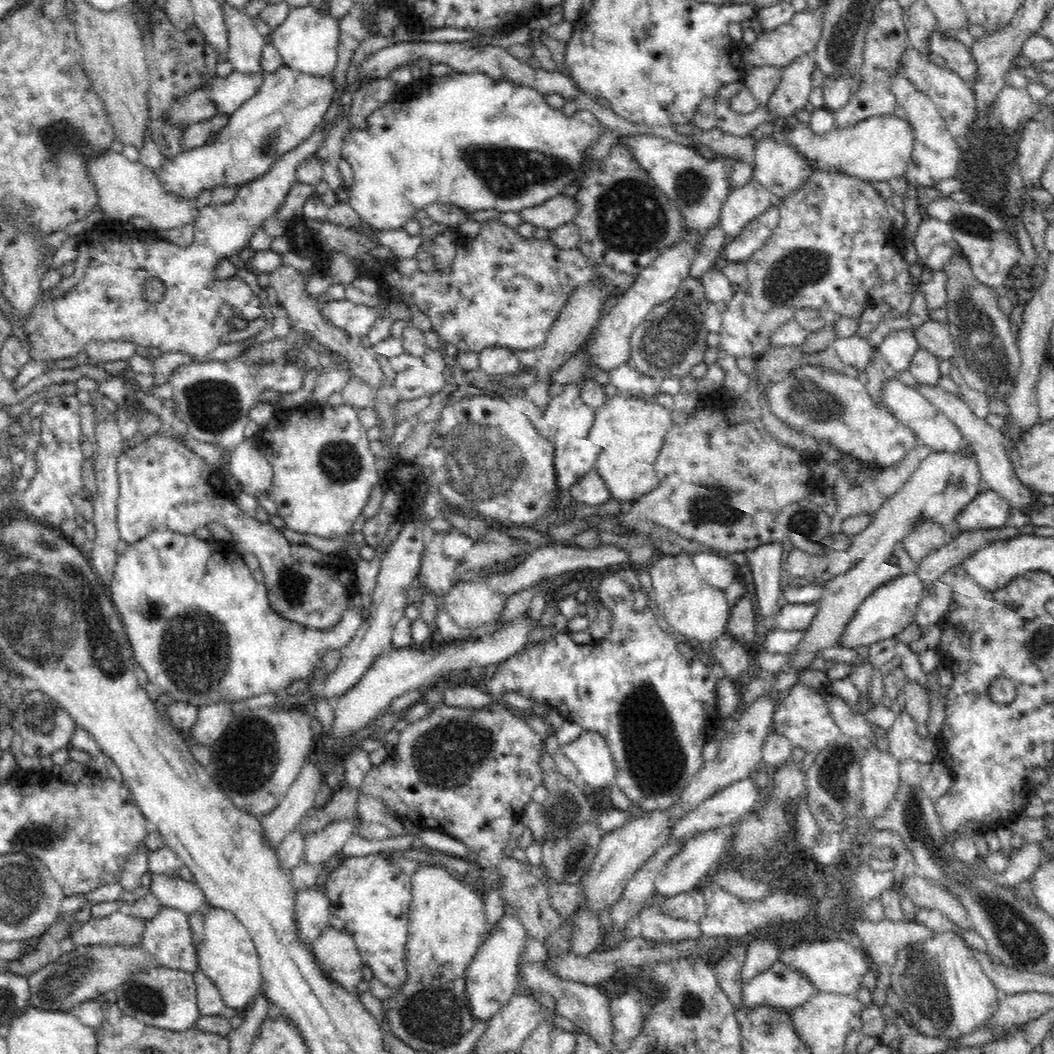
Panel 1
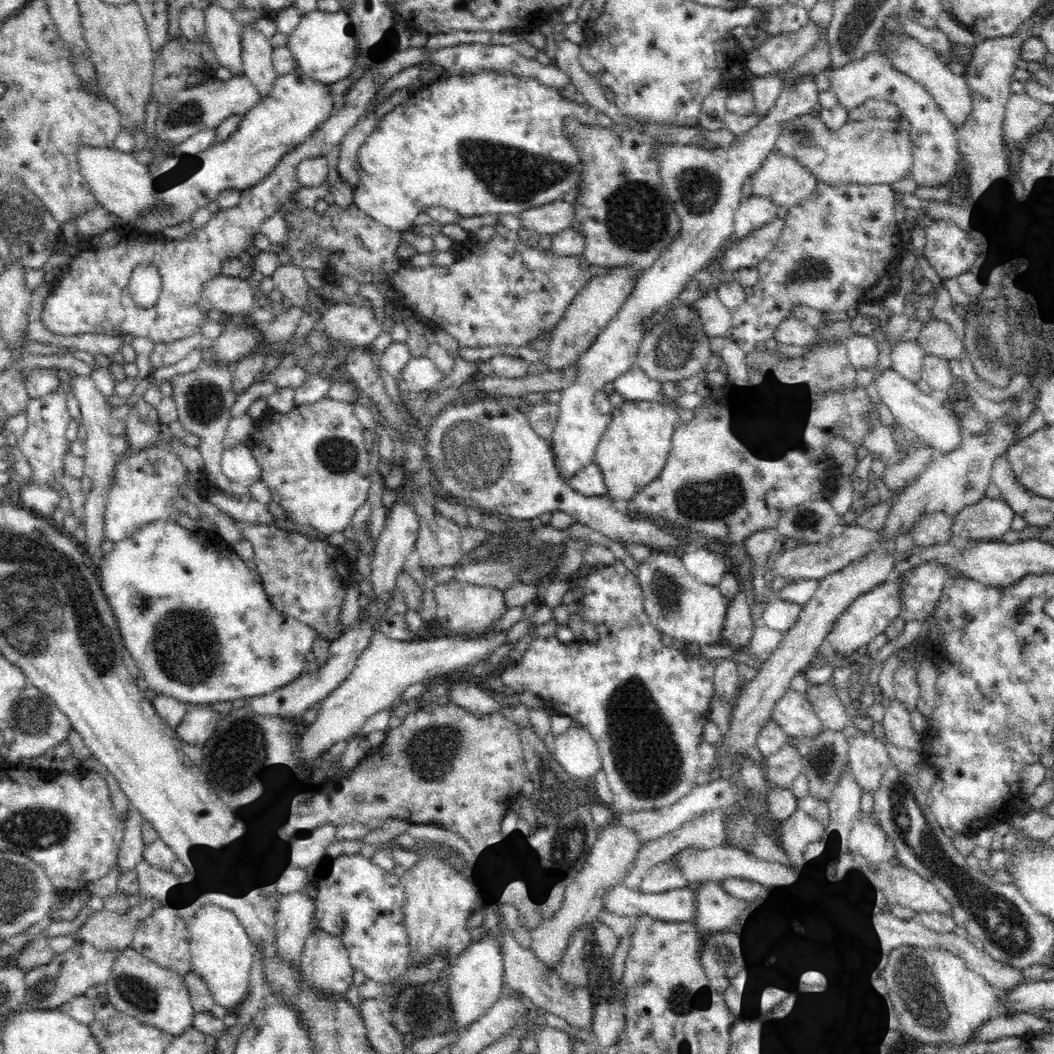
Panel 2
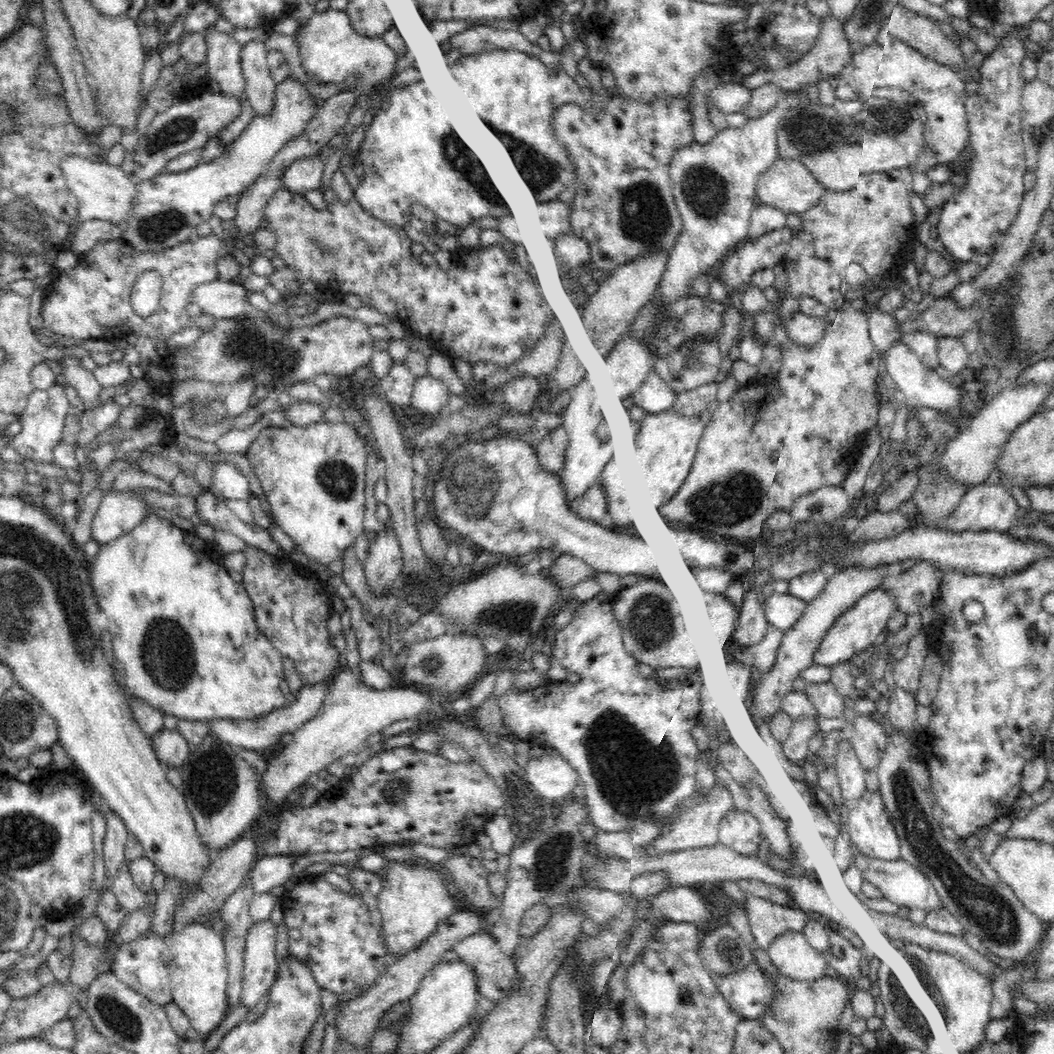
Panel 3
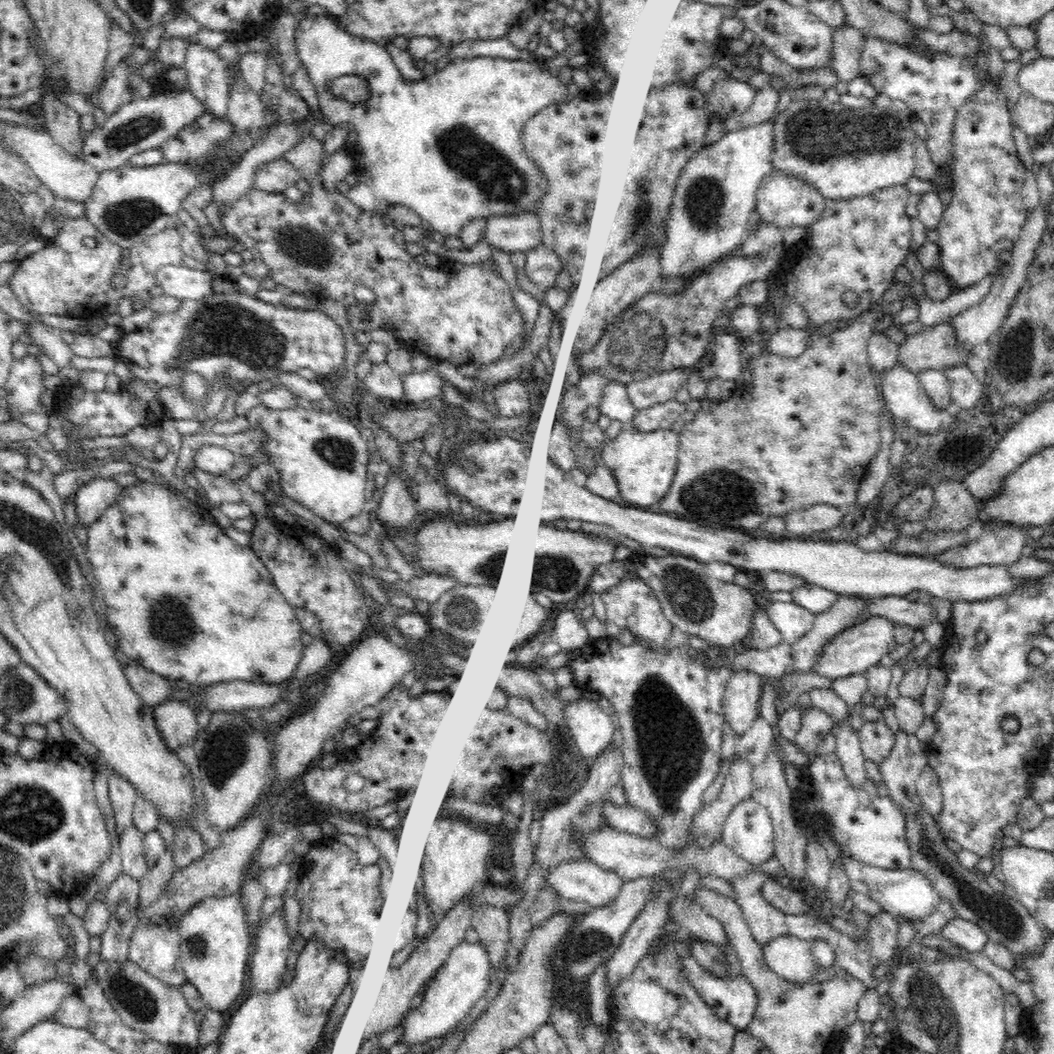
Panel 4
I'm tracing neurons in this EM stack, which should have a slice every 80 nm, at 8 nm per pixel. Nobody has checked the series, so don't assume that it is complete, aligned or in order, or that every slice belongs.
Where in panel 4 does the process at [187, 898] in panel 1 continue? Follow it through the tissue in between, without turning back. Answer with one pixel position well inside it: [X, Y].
[132, 847]

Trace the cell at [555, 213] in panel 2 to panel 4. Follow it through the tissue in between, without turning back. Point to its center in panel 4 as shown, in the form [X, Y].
[524, 232]

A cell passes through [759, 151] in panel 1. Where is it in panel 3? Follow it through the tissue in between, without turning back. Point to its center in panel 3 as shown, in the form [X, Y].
[788, 185]

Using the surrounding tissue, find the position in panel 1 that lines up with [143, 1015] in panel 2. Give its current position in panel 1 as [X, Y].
[151, 1018]

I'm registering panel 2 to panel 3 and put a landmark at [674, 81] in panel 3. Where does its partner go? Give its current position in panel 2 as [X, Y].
[674, 85]

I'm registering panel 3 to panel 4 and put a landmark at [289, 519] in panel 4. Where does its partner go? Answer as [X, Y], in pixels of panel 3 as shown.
[285, 553]

